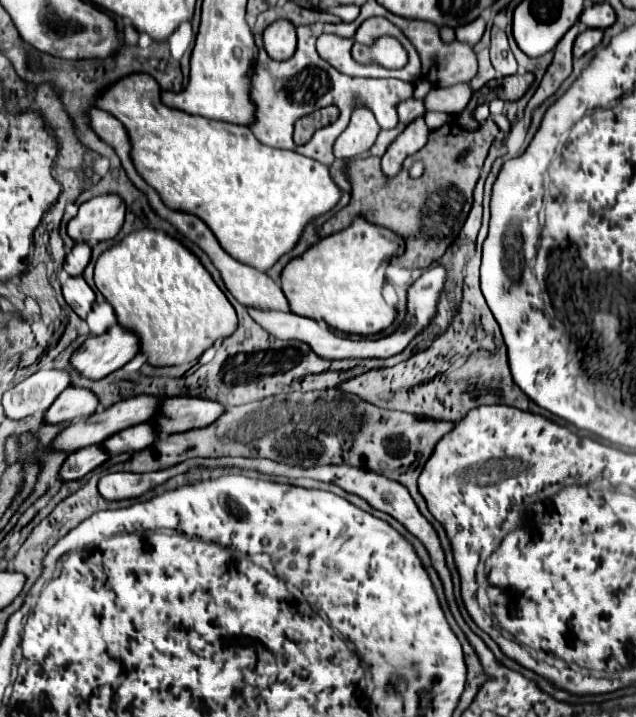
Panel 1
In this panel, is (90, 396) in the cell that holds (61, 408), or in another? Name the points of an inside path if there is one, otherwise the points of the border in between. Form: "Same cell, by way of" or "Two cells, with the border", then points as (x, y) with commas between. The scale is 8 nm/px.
Same cell, by way of (74, 402)

